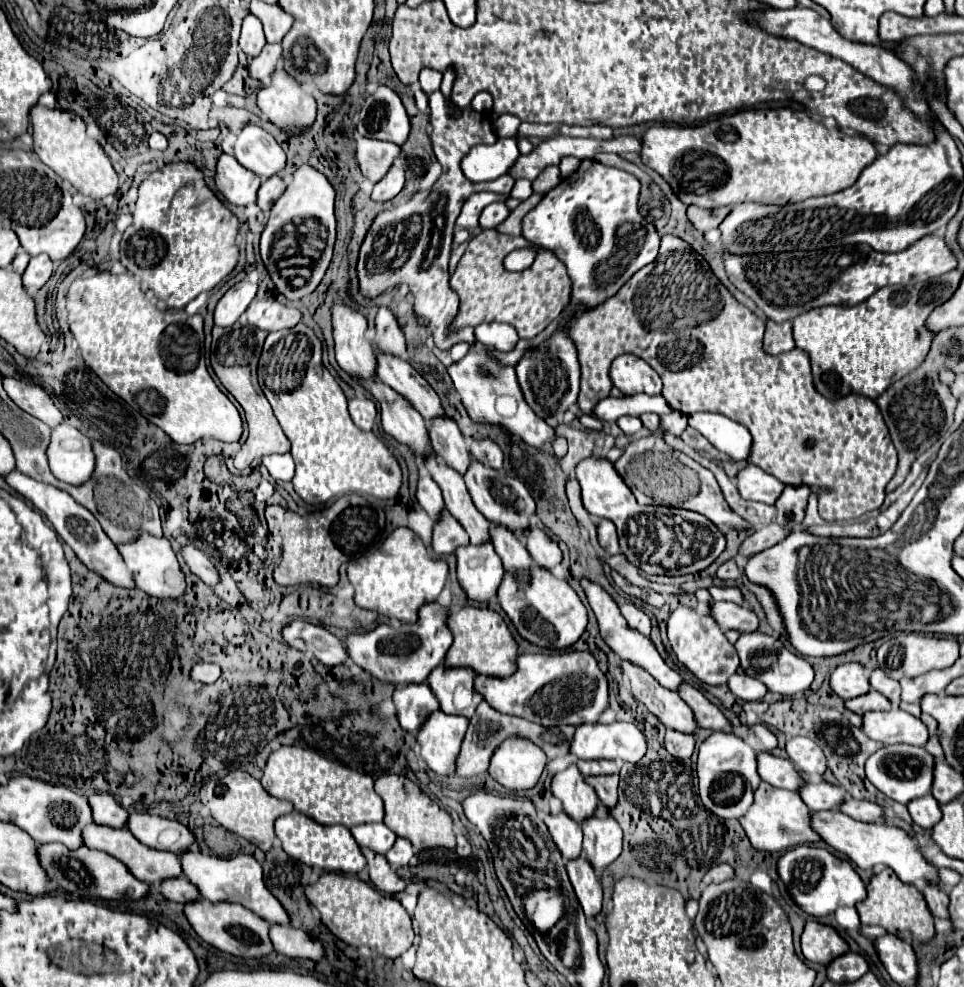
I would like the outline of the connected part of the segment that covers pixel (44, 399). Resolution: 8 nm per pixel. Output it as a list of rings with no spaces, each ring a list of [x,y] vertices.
[[[3,378],[3,386],[5,386],[5,392],[9,394],[9,398],[23,412],[39,418],[49,428],[55,428],[63,422],[61,412],[57,410],[51,396],[41,386],[27,384],[27,382],[21,382],[21,380],[15,380],[15,378]]]

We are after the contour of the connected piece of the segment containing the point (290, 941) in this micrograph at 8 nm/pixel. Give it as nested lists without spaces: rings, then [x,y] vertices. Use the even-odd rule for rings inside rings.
[[[271,926],[271,942],[275,950],[289,958],[309,958],[313,962],[321,960],[325,956],[323,946],[317,938],[311,934],[297,930],[293,926]]]

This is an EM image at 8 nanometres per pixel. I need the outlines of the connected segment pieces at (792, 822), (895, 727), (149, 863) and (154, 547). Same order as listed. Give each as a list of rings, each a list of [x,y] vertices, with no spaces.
[[[761,782],[761,786],[755,792],[753,806],[739,822],[741,822],[743,830],[747,832],[755,850],[783,852],[783,850],[789,850],[789,848],[795,848],[801,844],[821,842],[821,836],[811,828],[809,814],[811,814],[811,810],[801,802],[797,792],[781,790],[781,788],[769,786],[767,782]]]
[[[893,708],[887,712],[867,712],[863,716],[863,732],[885,746],[925,746],[929,740],[927,726],[919,718],[903,712],[901,708]]]
[[[89,824],[85,830],[83,830],[83,840],[85,840],[85,846],[89,848],[95,848],[95,850],[103,850],[107,854],[111,854],[113,858],[121,860],[129,872],[141,880],[141,882],[147,882],[147,884],[161,884],[165,878],[179,878],[183,876],[183,870],[181,870],[181,862],[175,854],[171,852],[159,852],[159,850],[153,850],[145,844],[141,844],[127,828],[109,828],[109,826],[99,826],[99,824]]]
[[[141,534],[135,542],[125,544],[125,546],[117,546],[127,568],[135,574],[135,582],[137,586],[155,598],[179,598],[185,594],[187,590],[187,582],[185,582],[185,574],[181,572],[181,566],[177,562],[177,556],[169,544],[167,538],[155,538],[151,534]]]

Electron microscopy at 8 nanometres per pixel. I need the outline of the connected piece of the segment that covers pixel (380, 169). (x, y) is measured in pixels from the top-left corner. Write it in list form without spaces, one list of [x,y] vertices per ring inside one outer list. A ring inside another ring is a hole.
[[[357,138],[357,162],[359,162],[361,174],[371,182],[379,182],[391,168],[399,150],[401,148],[393,142]]]

